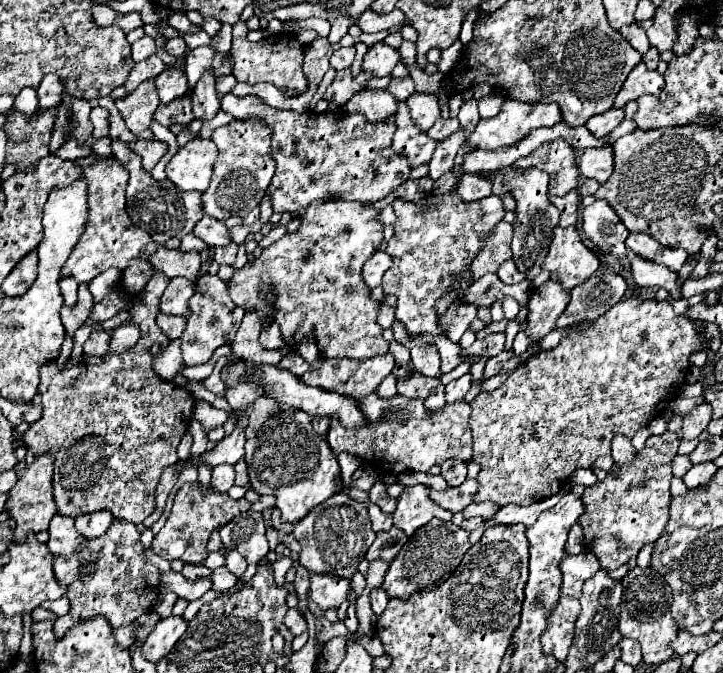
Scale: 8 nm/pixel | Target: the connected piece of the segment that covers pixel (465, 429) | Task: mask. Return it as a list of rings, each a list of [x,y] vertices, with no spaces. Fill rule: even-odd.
[[[369,393],[357,404],[365,415],[365,423],[345,429],[337,415],[331,417],[327,443],[335,453],[347,451],[365,459],[369,465],[377,467],[377,471],[395,475],[405,471],[429,471],[433,465],[441,465],[451,457],[465,463],[471,459],[471,407],[465,401],[445,405],[437,413],[429,413],[423,407],[423,399],[409,399],[399,393],[389,399],[383,399],[377,393]]]

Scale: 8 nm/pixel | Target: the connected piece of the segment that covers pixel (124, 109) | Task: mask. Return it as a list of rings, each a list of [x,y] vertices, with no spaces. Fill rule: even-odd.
[[[143,81],[129,97],[117,99],[115,105],[117,105],[121,117],[125,119],[127,129],[133,135],[149,129],[149,125],[153,121],[153,113],[159,105],[155,83],[153,81]]]

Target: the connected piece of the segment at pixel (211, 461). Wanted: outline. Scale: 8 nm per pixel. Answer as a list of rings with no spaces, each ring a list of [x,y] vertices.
[[[239,421],[235,431],[229,435],[229,437],[223,437],[215,449],[211,451],[205,451],[199,461],[209,465],[211,469],[215,469],[217,465],[223,465],[223,463],[229,463],[229,465],[235,465],[239,459],[245,457],[245,435],[243,435],[243,429],[245,429],[245,421]]]

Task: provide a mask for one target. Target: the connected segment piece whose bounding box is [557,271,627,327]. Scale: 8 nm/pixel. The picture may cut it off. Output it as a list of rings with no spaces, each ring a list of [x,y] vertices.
[[[597,271],[589,281],[577,285],[571,291],[571,301],[565,313],[559,317],[557,327],[569,327],[583,321],[595,321],[601,313],[607,313],[613,305],[617,305],[627,291],[627,283],[617,273],[601,273]]]

